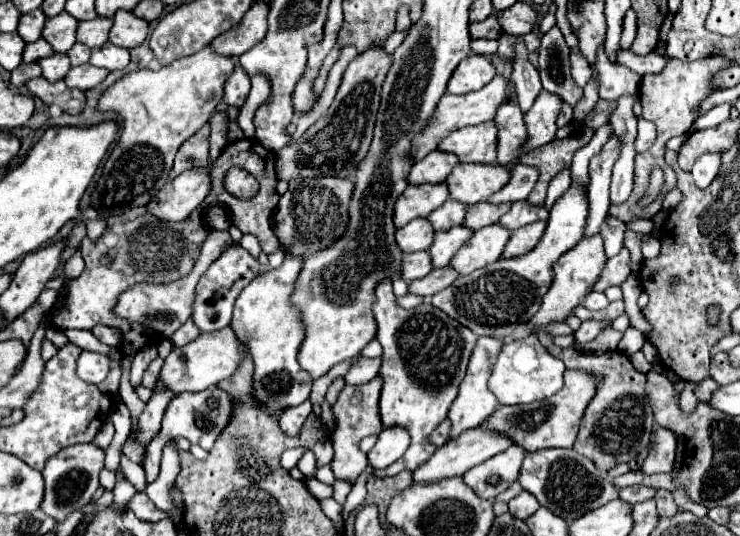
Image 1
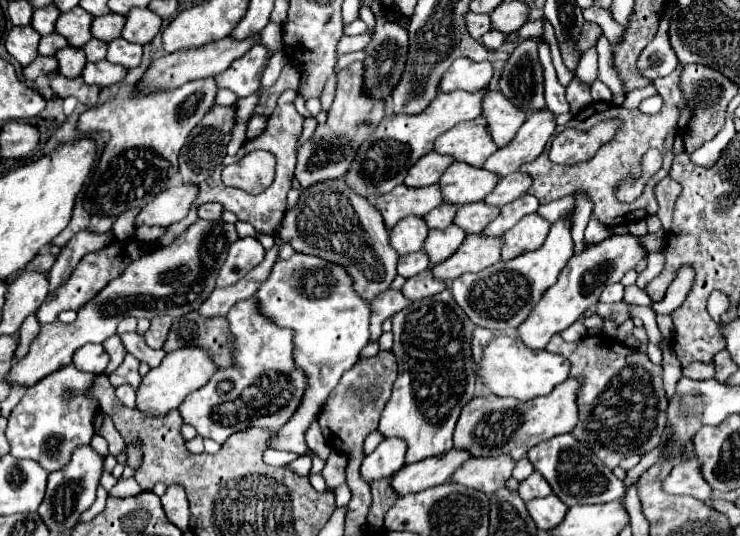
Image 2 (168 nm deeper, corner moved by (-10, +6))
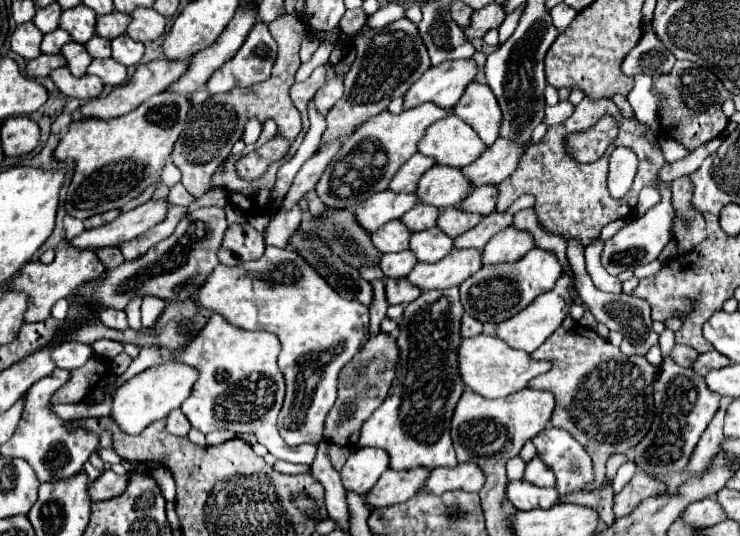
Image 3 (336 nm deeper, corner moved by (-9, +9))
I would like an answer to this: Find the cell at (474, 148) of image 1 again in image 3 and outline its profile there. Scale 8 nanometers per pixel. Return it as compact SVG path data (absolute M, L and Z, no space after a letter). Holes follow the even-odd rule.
M447 116L437 124L429 126L425 140L419 144L419 152L433 156L437 164L465 168L485 152L485 142L473 132L459 116Z

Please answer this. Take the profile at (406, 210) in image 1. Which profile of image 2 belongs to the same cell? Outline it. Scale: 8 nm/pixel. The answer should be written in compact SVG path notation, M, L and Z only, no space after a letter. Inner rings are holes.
M398 185L394 191L378 197L374 203L374 207L378 207L388 227L394 227L400 219L408 215L424 217L426 211L432 211L438 205L442 205L442 195L438 191L438 185L430 185L426 189L410 189Z

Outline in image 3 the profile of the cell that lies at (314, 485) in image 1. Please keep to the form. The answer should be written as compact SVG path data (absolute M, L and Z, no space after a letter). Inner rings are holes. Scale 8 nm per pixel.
M213 314L209 318L207 326L195 336L195 340L191 340L175 356L177 360L199 370L199 380L195 382L191 396L185 400L185 408L181 406L181 410L185 410L185 416L191 422L191 426L201 430L203 434L213 432L213 430L231 430L237 436L255 434L259 438L259 442L269 450L269 454L273 454L277 460L295 462L295 464L311 464L314 461L315 452L317 452L314 445L301 444L301 446L291 448L281 440L281 436L277 432L275 422L277 422L277 414L279 414L279 410L283 406L283 398L285 398L285 378L277 366L279 352L281 352L281 342L275 334L243 330L243 328L229 324L219 314Z

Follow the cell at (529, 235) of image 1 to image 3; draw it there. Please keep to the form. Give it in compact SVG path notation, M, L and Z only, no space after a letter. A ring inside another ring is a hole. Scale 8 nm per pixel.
M509 226L501 230L497 236L489 240L483 248L483 264L497 264L497 262L517 262L525 256L531 248L535 248L533 234L527 230L519 230L517 226Z

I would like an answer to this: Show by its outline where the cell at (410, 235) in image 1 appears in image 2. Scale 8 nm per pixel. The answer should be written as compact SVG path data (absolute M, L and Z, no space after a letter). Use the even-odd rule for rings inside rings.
M410 215L406 219L400 219L392 231L390 231L390 245L398 251L398 255L408 255L414 251L420 251L426 237L428 237L428 227L422 217Z

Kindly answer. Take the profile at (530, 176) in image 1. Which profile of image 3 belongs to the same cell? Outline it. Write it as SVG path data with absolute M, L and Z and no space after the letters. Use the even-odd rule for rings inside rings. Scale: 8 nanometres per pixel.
M477 186L463 202L461 208L465 212L479 212L479 214L491 214L497 206L499 190L497 186Z

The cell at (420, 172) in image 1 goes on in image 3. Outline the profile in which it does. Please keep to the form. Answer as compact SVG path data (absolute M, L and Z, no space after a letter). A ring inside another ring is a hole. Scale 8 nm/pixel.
M415 154L413 158L409 158L401 170L397 172L397 176L393 176L389 190L393 192L415 192L419 178L431 168L435 166L435 160L431 156L423 156L423 154Z

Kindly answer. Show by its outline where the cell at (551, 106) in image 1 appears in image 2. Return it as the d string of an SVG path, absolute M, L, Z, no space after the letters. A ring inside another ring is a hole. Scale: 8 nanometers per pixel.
M548 109L532 113L520 127L518 135L506 147L492 153L482 167L498 177L518 171L524 163L534 161L544 151L554 129L554 115Z

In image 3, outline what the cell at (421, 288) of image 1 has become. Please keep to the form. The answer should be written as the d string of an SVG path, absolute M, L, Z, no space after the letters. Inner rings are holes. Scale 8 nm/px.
M387 278L385 280L387 290L387 302L389 304L409 304L417 296L421 296L421 288L413 286L407 278Z

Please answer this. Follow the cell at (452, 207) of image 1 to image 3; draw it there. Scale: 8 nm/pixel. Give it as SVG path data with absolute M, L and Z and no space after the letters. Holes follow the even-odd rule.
M417 204L417 208L413 208L411 212L405 212L405 216L401 216L401 220L409 230L419 232L419 230L437 226L437 216L439 216L439 210L435 206Z

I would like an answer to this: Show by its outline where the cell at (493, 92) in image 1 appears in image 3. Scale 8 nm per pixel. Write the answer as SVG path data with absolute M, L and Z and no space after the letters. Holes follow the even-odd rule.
M425 102L415 108L403 110L401 114L391 114L389 110L385 110L369 118L353 132L353 136L343 142L333 164L329 164L329 168L323 172L315 188L317 196L325 206L331 208L355 208L373 192L387 190L395 172L417 152L417 144L425 136L429 124L435 124L449 114L453 114L453 108L441 108L433 102Z

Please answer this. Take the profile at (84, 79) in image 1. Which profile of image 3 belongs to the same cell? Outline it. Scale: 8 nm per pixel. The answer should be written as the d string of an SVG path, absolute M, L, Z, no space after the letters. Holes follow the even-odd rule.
M103 58L103 60L93 60L87 68L87 74L99 76L103 84L119 86L127 78L127 68L123 64L117 64L113 58Z

